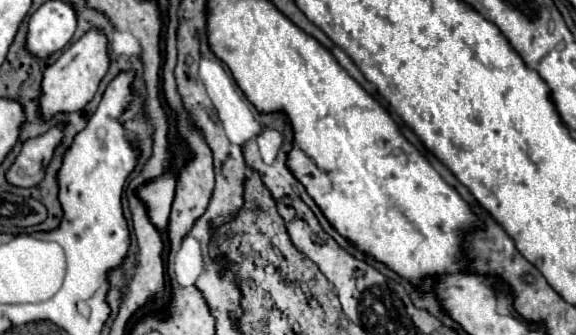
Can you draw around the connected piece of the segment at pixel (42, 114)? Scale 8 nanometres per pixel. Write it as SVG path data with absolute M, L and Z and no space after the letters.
M91 29L67 51L63 51L53 65L45 69L41 81L41 97L39 97L39 119L47 121L57 113L81 111L93 99L99 81L103 79L107 69L109 69L107 39L99 29Z

